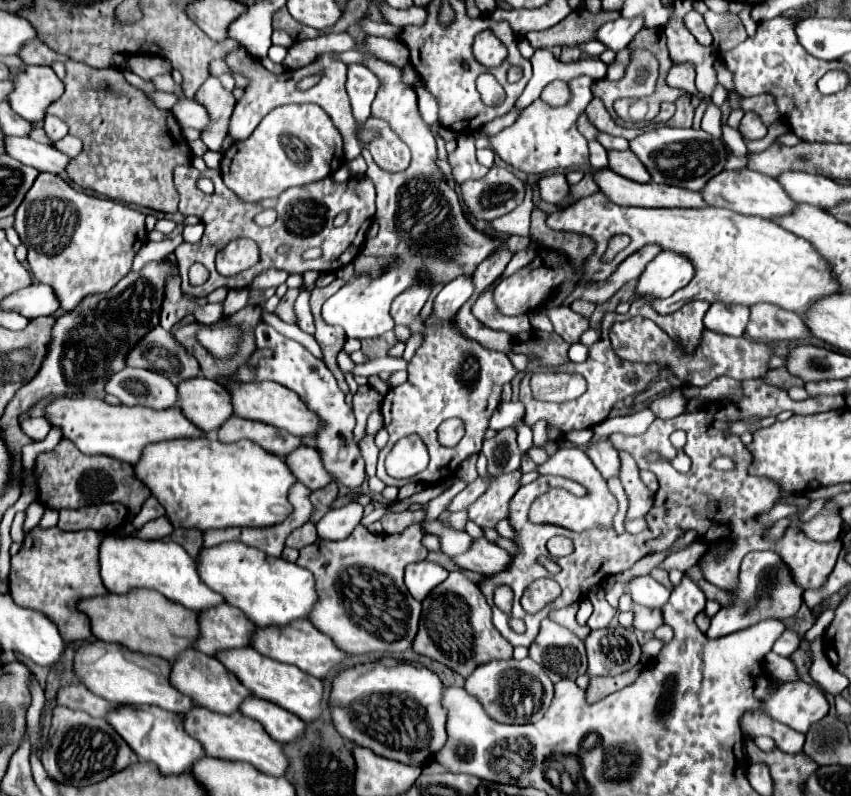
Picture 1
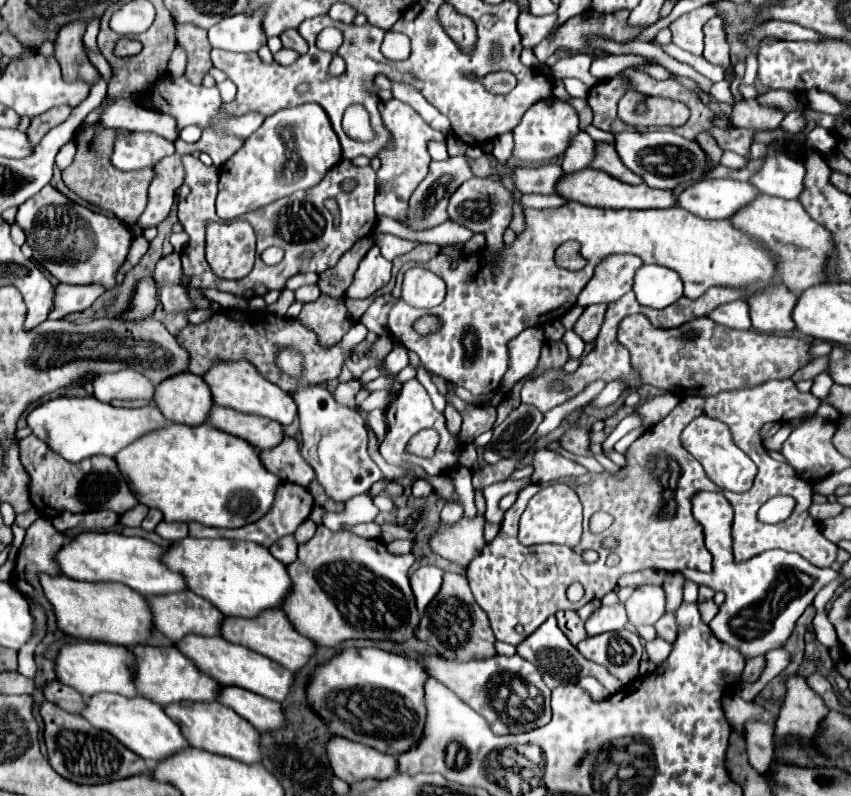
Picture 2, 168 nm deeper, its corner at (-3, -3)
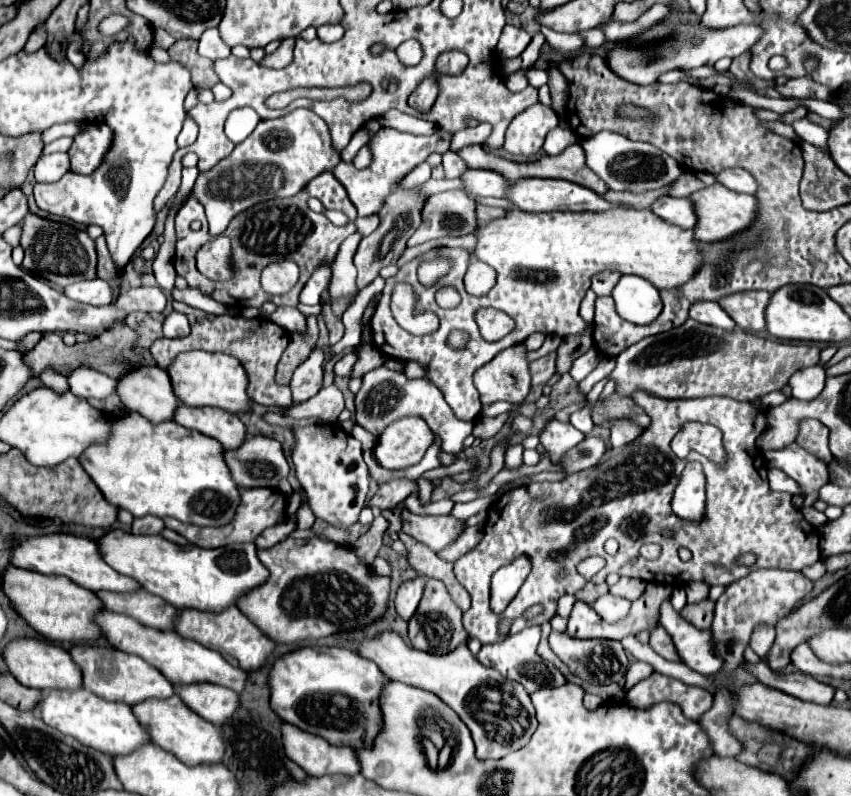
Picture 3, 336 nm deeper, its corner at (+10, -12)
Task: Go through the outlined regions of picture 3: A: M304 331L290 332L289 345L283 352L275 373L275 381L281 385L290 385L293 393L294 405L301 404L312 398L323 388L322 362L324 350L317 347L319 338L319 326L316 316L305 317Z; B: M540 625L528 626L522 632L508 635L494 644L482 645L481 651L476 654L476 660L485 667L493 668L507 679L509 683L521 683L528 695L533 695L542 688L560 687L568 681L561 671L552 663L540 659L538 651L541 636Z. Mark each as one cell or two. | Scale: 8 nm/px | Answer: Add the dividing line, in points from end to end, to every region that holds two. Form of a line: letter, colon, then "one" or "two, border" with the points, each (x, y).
A: two, border (316, 346), (306, 360), (294, 370), (290, 384)
B: one

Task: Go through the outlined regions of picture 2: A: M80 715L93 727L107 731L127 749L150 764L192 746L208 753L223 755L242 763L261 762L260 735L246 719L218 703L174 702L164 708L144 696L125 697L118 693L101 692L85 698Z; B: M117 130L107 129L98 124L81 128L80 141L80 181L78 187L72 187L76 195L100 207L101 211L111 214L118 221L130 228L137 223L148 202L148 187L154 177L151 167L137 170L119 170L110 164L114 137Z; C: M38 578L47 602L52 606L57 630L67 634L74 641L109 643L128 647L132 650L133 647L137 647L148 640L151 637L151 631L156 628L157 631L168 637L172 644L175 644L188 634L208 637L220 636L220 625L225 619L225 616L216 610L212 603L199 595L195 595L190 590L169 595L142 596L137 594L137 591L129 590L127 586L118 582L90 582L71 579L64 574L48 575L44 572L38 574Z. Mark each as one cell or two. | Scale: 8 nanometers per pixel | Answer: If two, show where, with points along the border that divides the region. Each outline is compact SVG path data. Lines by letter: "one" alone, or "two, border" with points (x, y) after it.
A: two, border (164, 708), (164, 712), (177, 725), (183, 738), (189, 745)
B: one
C: two, border (145, 596), (150, 619), (154, 627)

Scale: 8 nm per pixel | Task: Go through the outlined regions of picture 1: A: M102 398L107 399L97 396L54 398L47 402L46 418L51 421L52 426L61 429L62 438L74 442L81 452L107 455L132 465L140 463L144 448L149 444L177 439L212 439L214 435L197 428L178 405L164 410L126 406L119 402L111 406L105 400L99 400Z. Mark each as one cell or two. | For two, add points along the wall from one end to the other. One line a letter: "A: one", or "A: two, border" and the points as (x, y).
A: one

